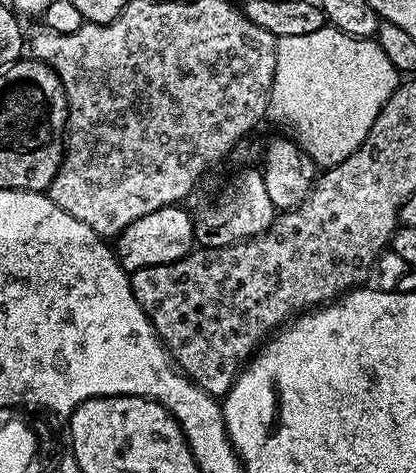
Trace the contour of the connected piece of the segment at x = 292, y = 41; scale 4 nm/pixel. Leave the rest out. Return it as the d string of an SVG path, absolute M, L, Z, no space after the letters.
M329 26L316 30L316 34L283 36L278 40L268 116L274 120L286 119L306 157L325 170L344 162L344 158L364 143L368 130L372 130L372 122L376 122L376 114L380 114L384 102L388 102L399 83L400 74L392 62L388 62L388 54L380 50L377 39L349 36Z

